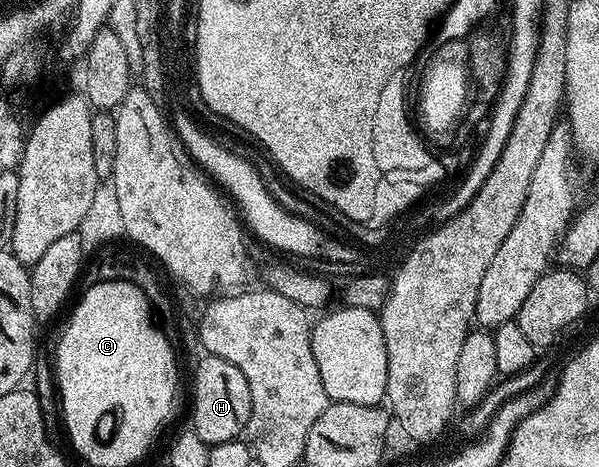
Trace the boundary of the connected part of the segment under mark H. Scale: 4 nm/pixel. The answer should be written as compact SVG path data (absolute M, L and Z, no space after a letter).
M210 354L203 358L196 363L196 380L192 383L191 430L209 445L241 438L248 426L248 418L252 416L250 385L246 385L246 377L242 377L230 361L222 361L222 357Z

